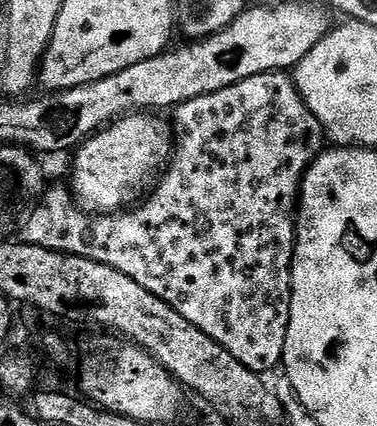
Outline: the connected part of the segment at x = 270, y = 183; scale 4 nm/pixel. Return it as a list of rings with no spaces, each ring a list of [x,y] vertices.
[[[279,71],[252,75],[252,79],[244,79],[232,87],[212,91],[212,95],[200,95],[196,99],[188,99],[183,105],[173,110],[172,128],[174,152],[171,153],[160,180],[155,184],[145,203],[129,211],[95,216],[96,219],[93,221],[90,217],[81,217],[78,214],[79,204],[69,188],[52,189],[50,187],[45,190],[41,198],[42,205],[33,206],[35,209],[31,211],[30,218],[27,219],[26,226],[22,229],[21,240],[25,244],[39,245],[60,253],[74,253],[77,257],[90,257],[93,261],[99,261],[124,271],[124,275],[136,279],[140,287],[148,287],[152,295],[164,299],[173,309],[180,311],[180,315],[184,315],[188,323],[200,327],[204,335],[216,339],[216,343],[220,343],[220,347],[227,349],[237,361],[244,363],[244,367],[248,367],[253,373],[266,375],[269,369],[277,370],[281,366],[284,355],[284,339],[288,335],[290,322],[290,264],[294,258],[294,243],[298,231],[298,199],[302,177],[324,148],[322,125],[316,119],[316,115],[312,115],[312,111],[308,109],[304,99],[298,93],[298,89],[294,86],[293,76],[289,72]]]

